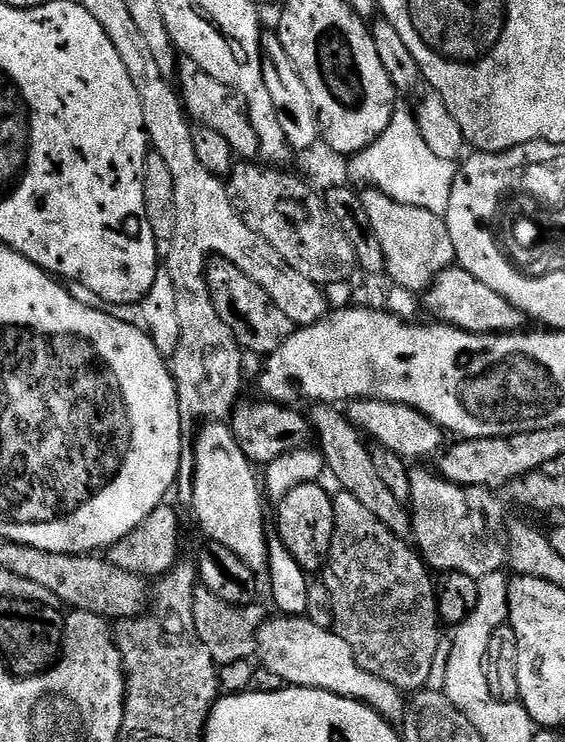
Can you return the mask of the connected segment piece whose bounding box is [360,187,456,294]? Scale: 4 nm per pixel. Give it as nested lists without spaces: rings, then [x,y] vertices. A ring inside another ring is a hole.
[[[365,187],[360,192],[360,201],[366,216],[370,218],[370,224],[374,226],[374,232],[378,234],[378,240],[382,242],[386,276],[393,280],[391,283],[395,287],[423,293],[436,281],[440,272],[456,264],[454,242],[444,216],[418,206],[394,202],[394,198],[382,194],[376,188]]]

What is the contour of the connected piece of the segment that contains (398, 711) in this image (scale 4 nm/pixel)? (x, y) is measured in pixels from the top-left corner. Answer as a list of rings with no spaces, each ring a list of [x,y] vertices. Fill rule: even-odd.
[[[276,614],[265,619],[264,625],[256,631],[255,655],[266,670],[278,674],[278,678],[293,688],[317,688],[330,694],[345,696],[351,700],[370,706],[389,722],[400,722],[404,718],[405,697],[400,689],[390,686],[390,682],[362,670],[354,658],[354,650],[342,642],[342,638],[332,628],[314,626],[314,622],[304,616]]]

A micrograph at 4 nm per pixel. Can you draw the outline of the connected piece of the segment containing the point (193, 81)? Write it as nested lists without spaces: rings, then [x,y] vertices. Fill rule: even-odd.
[[[187,58],[181,59],[178,64],[178,91],[184,102],[184,111],[189,117],[196,124],[205,124],[210,126],[210,130],[218,130],[218,134],[223,134],[241,161],[252,162],[260,156],[258,134],[248,117],[246,101],[239,92],[218,82],[218,78],[206,74],[206,70]]]

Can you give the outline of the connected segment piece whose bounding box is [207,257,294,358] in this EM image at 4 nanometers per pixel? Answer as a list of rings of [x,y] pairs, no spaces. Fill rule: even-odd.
[[[220,257],[209,259],[207,284],[218,316],[222,318],[222,322],[226,322],[226,326],[230,326],[234,338],[245,353],[257,352],[260,358],[267,358],[280,349],[286,338],[292,336],[294,331],[292,320],[286,318],[282,310],[278,310],[270,294],[266,294],[266,290],[262,290],[258,282],[254,282],[248,274],[228,259]]]

